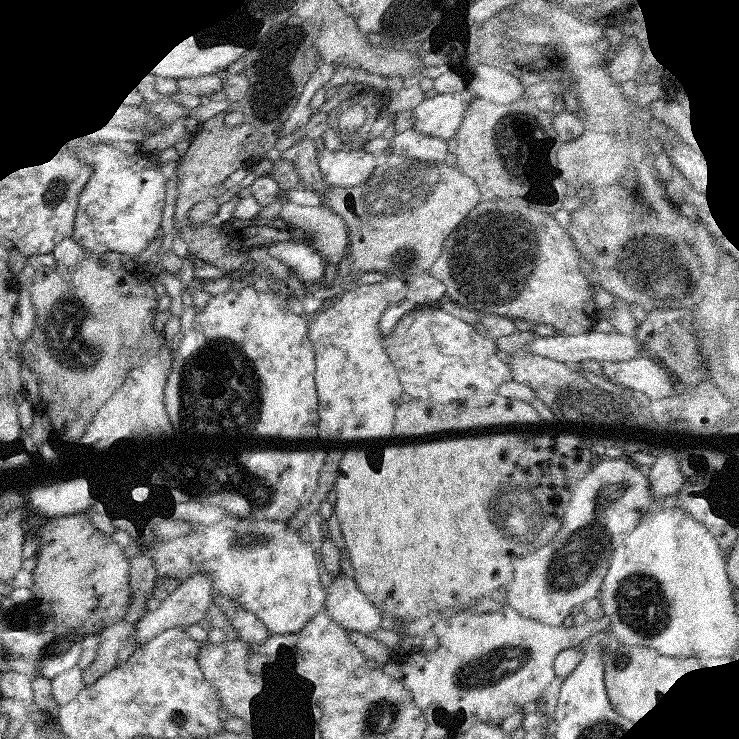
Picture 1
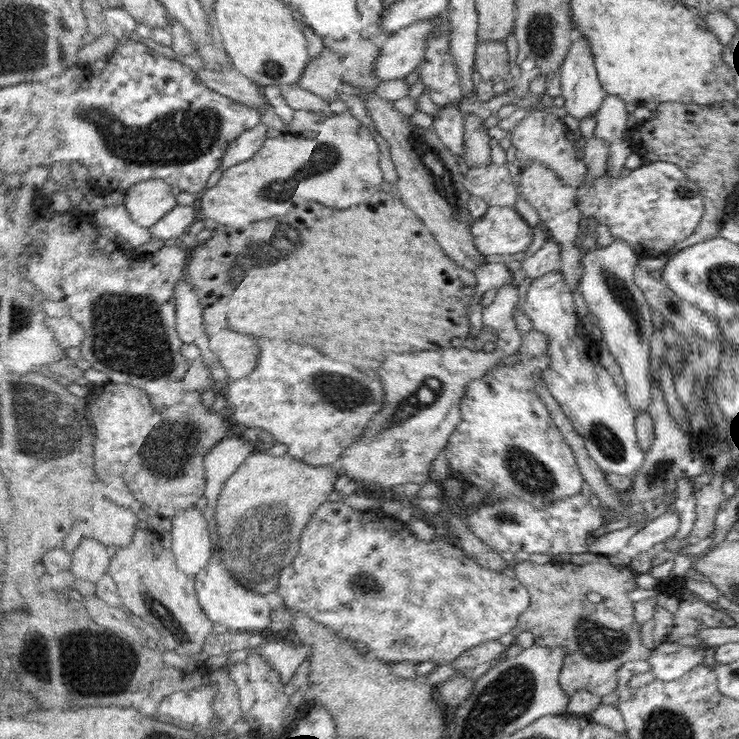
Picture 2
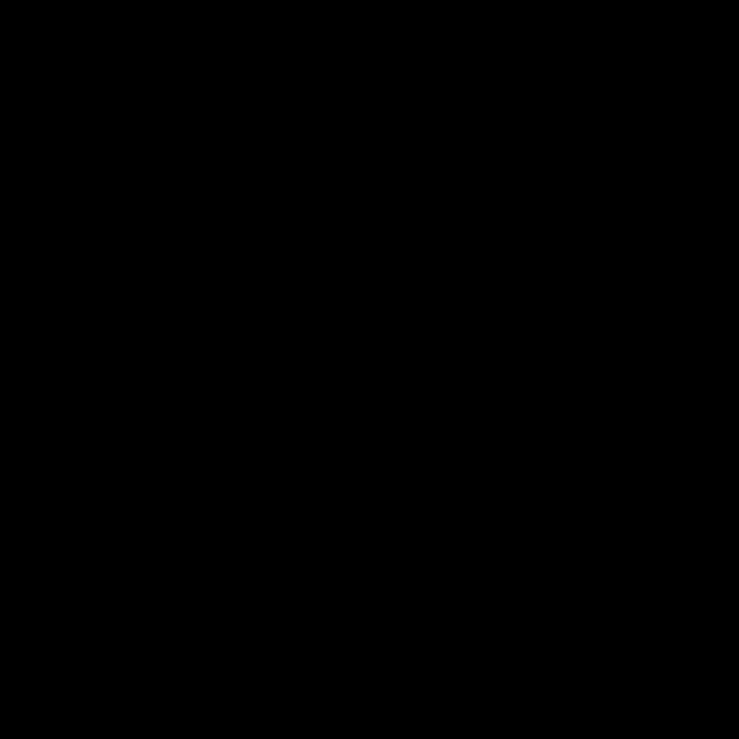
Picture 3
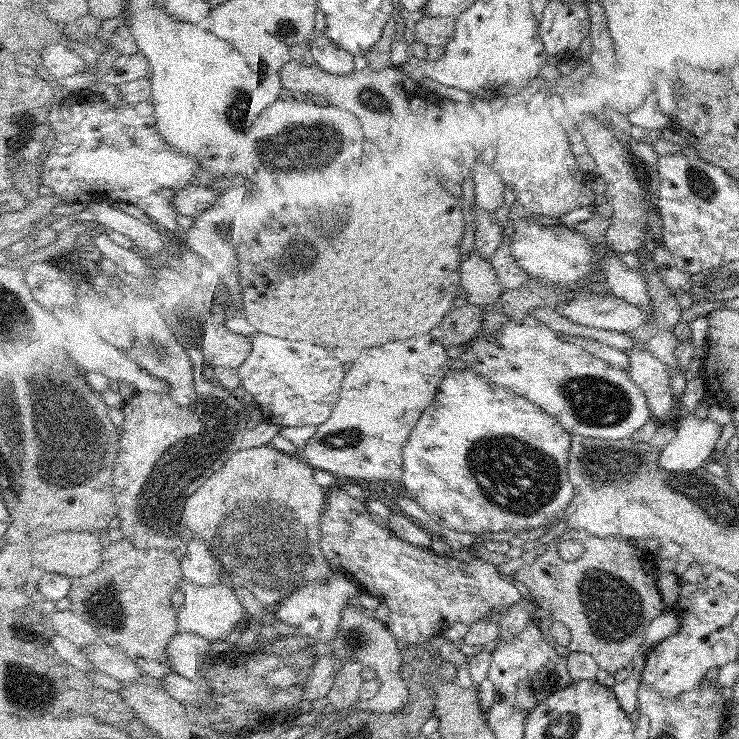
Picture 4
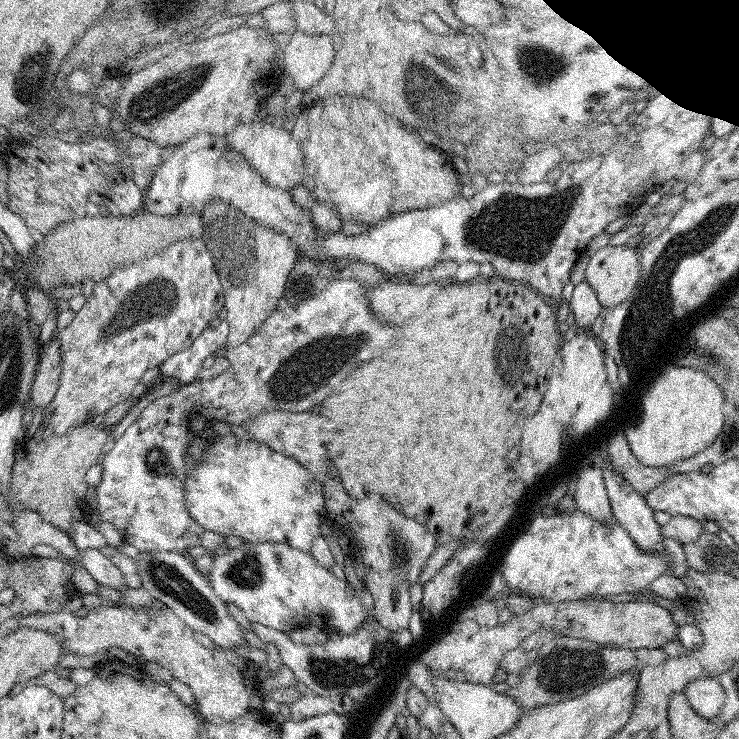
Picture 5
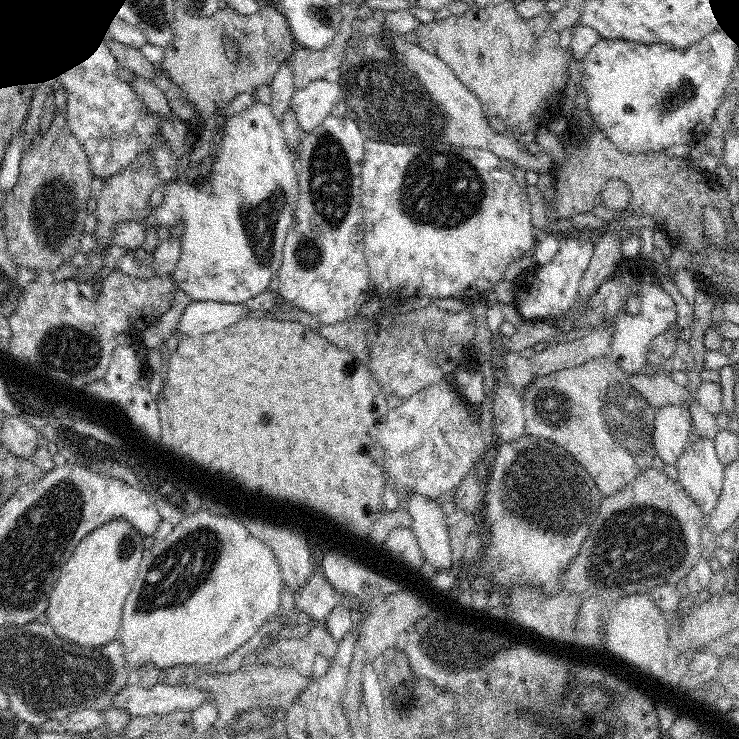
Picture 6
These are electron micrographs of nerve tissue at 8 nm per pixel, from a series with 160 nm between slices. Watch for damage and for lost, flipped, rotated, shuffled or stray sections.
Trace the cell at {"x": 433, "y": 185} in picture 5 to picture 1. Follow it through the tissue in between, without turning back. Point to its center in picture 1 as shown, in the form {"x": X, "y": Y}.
{"x": 511, "y": 260}

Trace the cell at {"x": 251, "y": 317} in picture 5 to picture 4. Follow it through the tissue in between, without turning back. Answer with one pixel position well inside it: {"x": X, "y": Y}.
{"x": 260, "y": 510}

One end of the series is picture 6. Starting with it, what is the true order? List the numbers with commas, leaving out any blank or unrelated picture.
6, 1, 4, 2, 5

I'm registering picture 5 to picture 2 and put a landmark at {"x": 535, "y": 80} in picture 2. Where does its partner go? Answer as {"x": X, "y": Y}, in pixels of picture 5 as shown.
{"x": 531, "y": 664}

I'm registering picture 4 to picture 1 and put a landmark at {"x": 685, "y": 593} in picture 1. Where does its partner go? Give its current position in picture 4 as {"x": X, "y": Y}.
{"x": 197, "y": 103}

